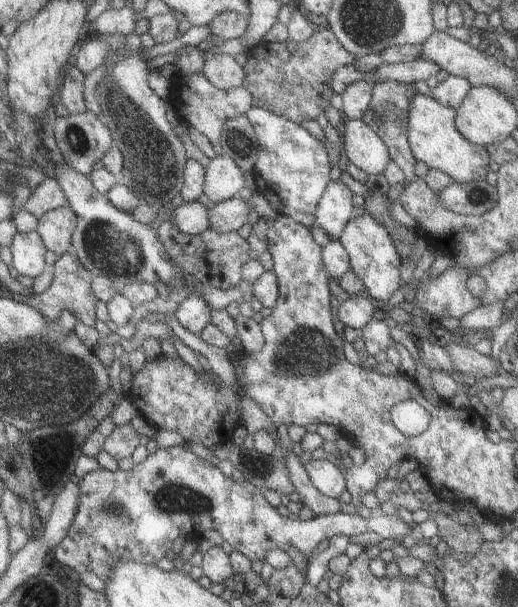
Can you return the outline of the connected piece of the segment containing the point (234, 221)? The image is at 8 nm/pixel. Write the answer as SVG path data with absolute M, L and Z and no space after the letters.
M239 196L232 197L209 209L209 225L216 232L238 231L249 220L250 204Z

